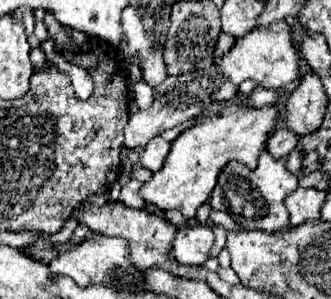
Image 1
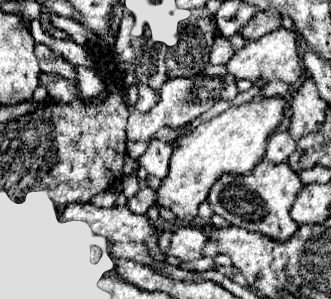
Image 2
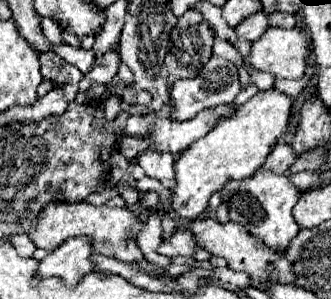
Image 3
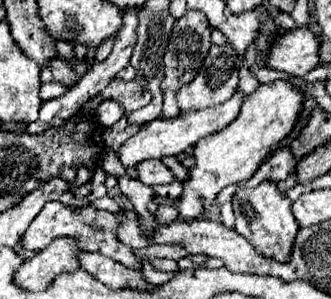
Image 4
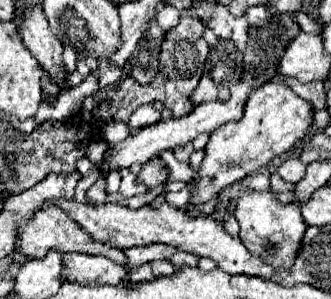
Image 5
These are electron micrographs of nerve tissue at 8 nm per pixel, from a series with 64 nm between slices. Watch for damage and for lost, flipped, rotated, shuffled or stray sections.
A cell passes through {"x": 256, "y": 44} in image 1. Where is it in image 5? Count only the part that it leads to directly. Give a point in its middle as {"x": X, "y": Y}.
{"x": 305, "y": 59}

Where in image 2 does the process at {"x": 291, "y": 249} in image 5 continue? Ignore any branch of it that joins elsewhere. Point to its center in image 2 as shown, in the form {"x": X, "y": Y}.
{"x": 260, "y": 201}

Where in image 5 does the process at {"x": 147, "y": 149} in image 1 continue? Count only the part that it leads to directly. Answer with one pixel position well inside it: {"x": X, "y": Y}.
{"x": 152, "y": 174}

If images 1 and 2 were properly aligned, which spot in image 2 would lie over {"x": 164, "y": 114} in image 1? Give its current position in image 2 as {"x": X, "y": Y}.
{"x": 164, "y": 113}

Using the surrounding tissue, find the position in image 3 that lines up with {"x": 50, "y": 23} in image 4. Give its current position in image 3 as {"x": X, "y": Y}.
{"x": 53, "y": 22}

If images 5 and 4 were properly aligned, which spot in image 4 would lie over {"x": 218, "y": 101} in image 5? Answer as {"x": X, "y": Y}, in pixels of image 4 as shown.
{"x": 213, "y": 102}

